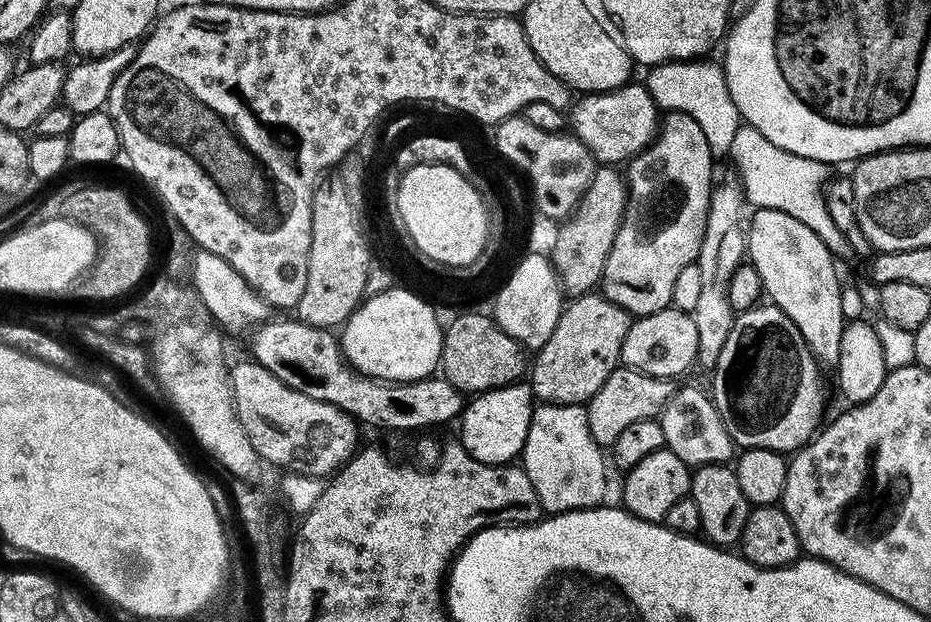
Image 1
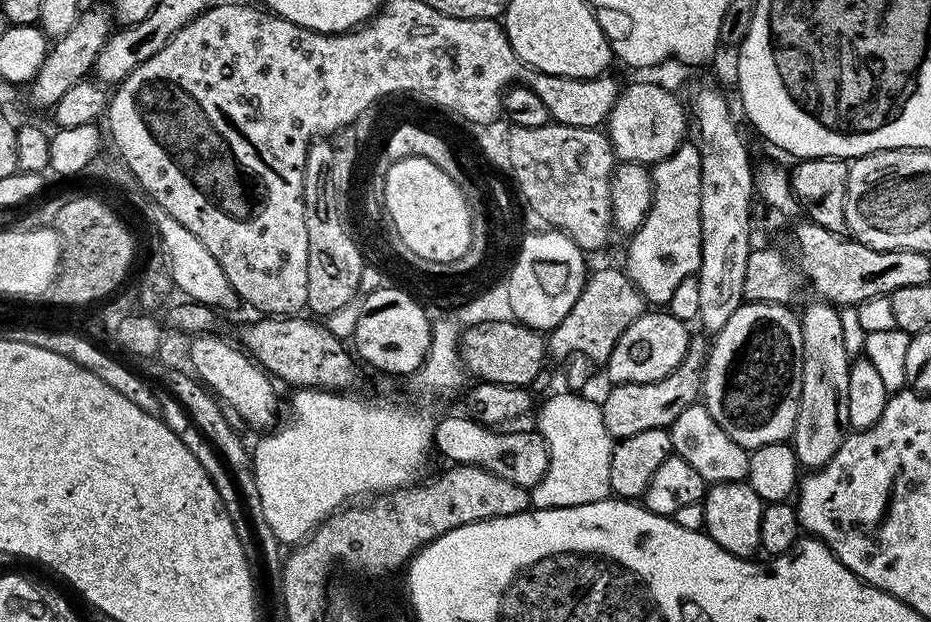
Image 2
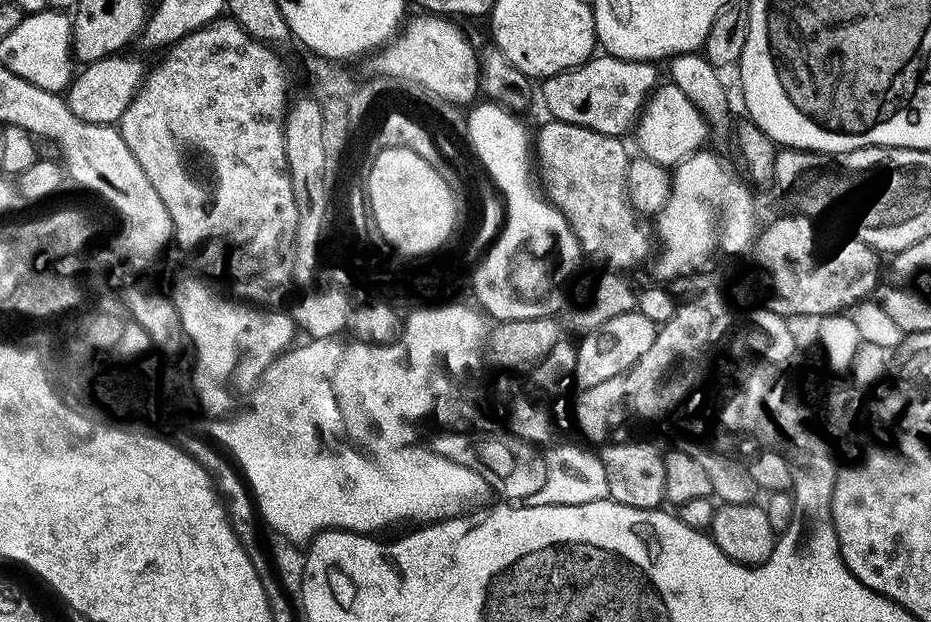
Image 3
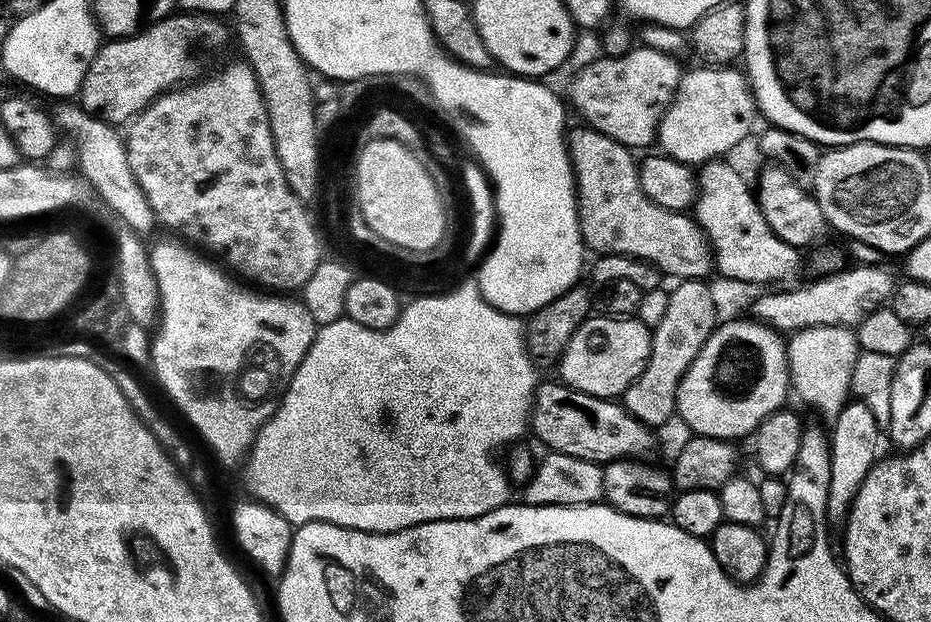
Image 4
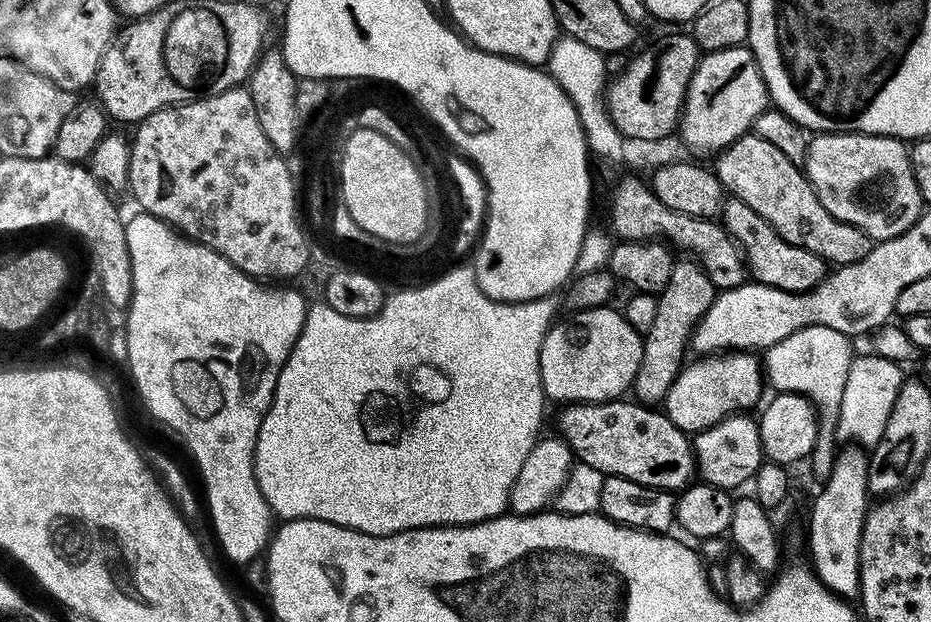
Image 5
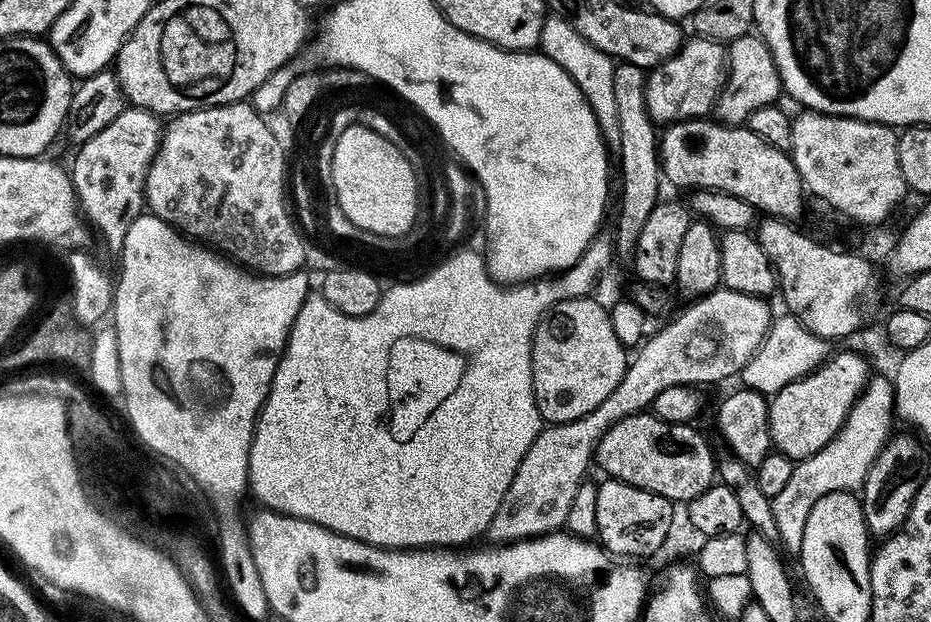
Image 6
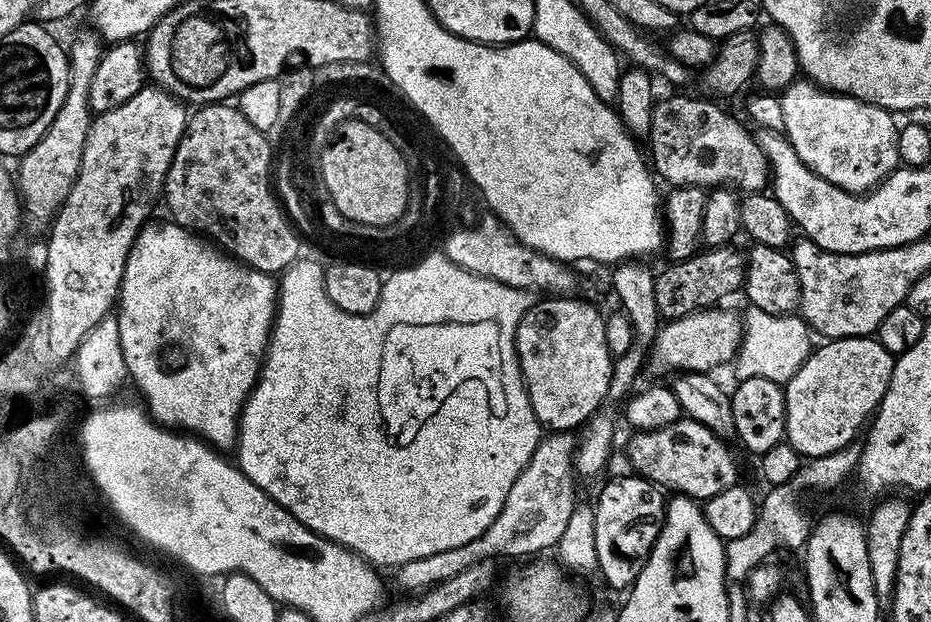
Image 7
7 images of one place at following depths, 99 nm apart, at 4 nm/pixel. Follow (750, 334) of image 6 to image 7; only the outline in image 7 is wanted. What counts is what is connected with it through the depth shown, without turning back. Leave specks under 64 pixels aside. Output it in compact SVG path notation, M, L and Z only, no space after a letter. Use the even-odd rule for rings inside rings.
M724 306L704 308L689 316L669 320L659 329L650 353L650 364L664 372L711 373L719 364L735 361L740 351L742 320L739 315L727 312ZM549 431L541 439L534 454L530 454L530 462L526 462L522 474L514 478L514 486L510 486L510 494L506 494L506 502L502 502L498 518L490 522L483 534L466 546L438 550L438 554L426 554L426 558L414 558L405 564L395 565L391 572L392 588L400 592L396 594L419 594L446 578L454 578L454 574L466 570L466 566L474 566L496 556L532 556L547 548L555 549L578 503L576 445L577 437L572 432Z

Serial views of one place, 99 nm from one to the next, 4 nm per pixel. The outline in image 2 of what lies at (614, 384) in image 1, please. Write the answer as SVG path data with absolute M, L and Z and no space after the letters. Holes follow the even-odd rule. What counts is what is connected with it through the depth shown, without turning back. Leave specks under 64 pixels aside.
M693 339L688 346L688 357L679 364L674 371L666 378L655 380L652 384L618 384L613 386L602 405L602 418L606 430L617 441L630 438L634 434L642 434L642 430L654 430L655 428L671 429L674 418L686 410L686 406L697 403L698 397L702 392L702 373L706 363L706 344L702 341Z

